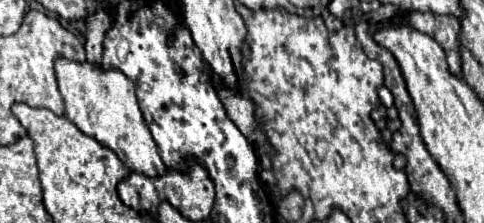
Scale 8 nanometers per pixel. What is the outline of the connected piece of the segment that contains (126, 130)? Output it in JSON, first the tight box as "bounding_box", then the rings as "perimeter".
{"bounding_box":[54,57,166,177],"perimeter":[[[66,57],[54,61],[58,89],[64,99],[64,115],[86,135],[94,137],[104,147],[110,147],[128,169],[156,177],[162,175],[166,165],[158,155],[158,147],[150,135],[150,129],[142,117],[136,99],[134,83],[116,69],[104,69],[102,65],[84,61],[76,63]]]}

